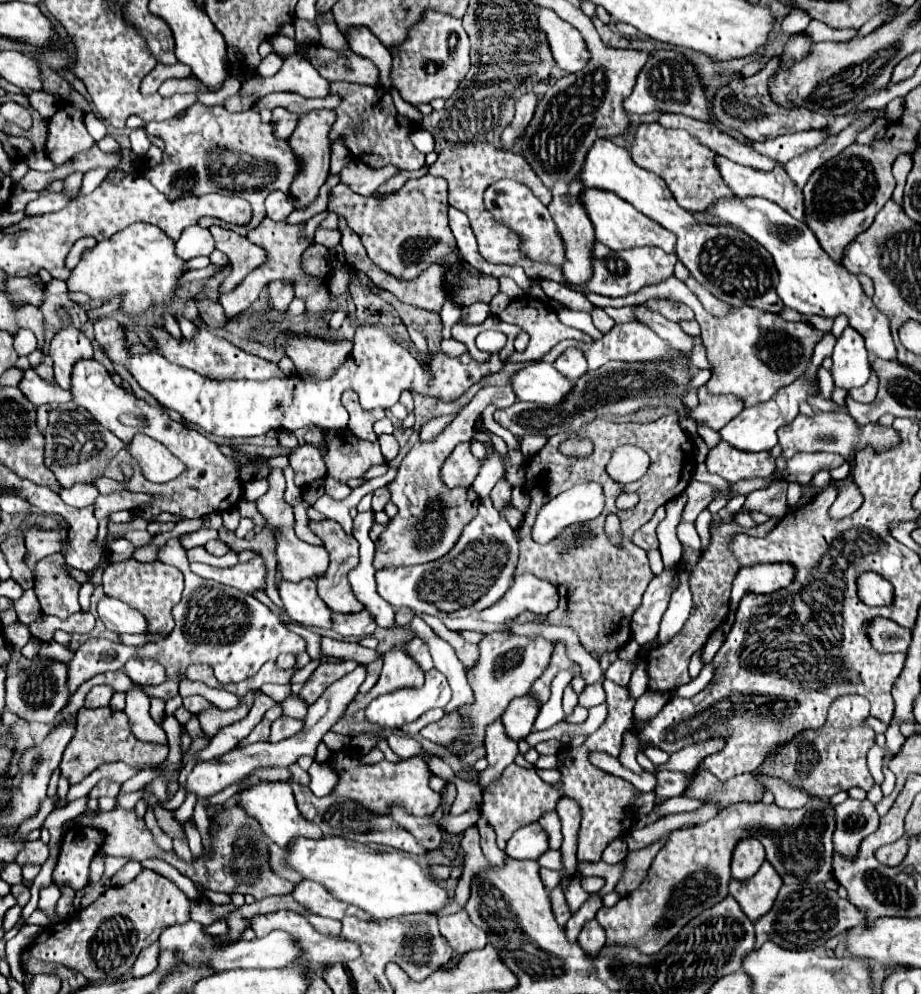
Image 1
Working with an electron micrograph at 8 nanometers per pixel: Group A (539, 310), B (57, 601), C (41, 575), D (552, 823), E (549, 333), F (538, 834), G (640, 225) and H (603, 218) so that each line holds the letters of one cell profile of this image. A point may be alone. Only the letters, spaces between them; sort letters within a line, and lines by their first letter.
A E
B C
D
F
G H

